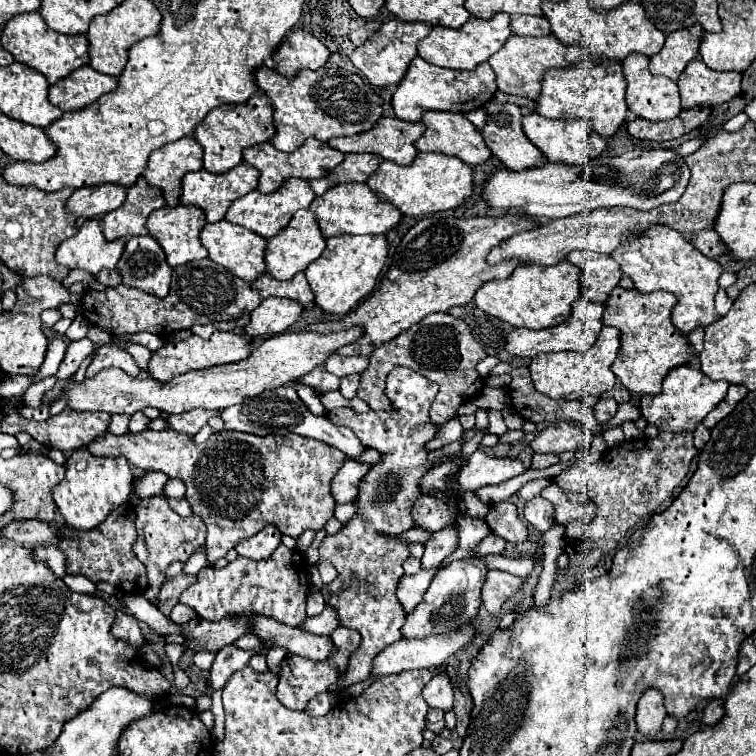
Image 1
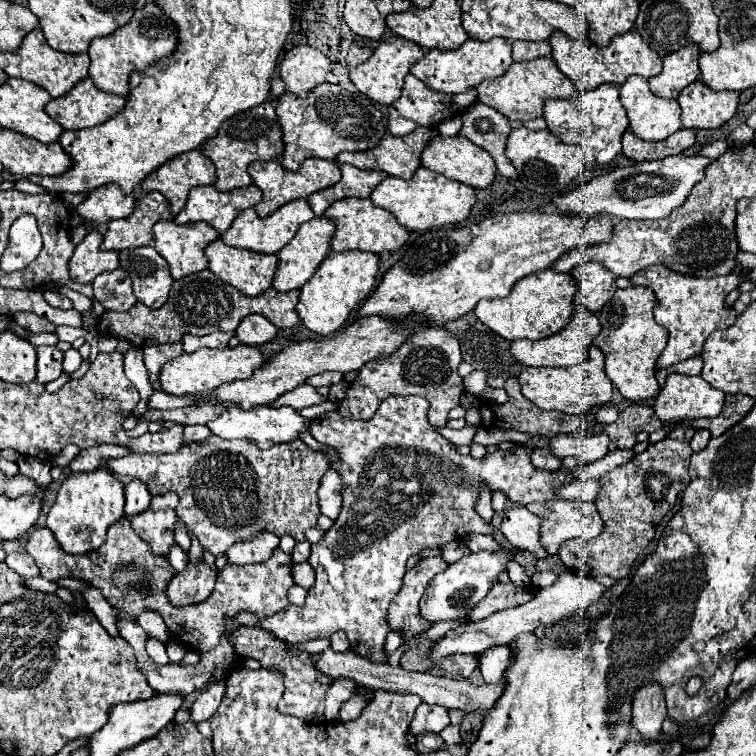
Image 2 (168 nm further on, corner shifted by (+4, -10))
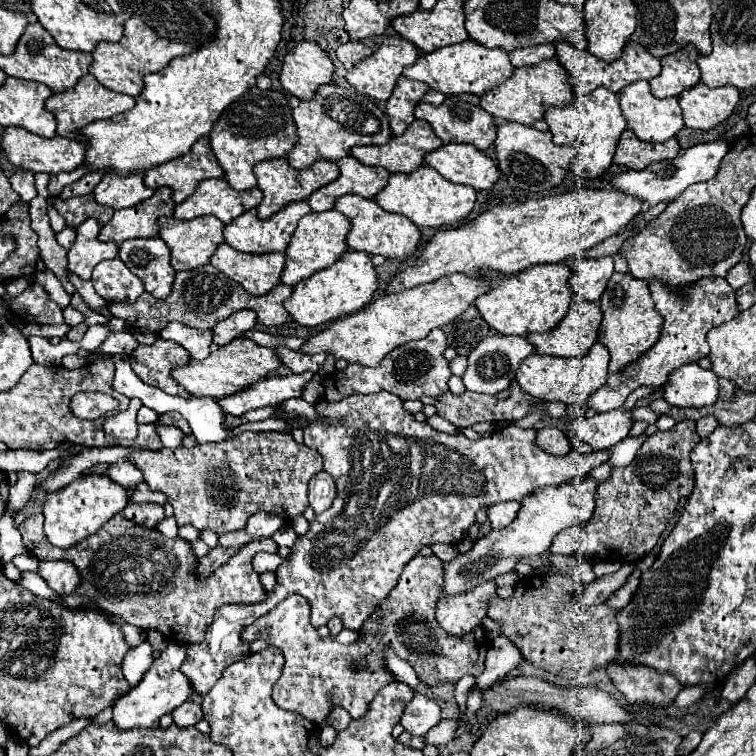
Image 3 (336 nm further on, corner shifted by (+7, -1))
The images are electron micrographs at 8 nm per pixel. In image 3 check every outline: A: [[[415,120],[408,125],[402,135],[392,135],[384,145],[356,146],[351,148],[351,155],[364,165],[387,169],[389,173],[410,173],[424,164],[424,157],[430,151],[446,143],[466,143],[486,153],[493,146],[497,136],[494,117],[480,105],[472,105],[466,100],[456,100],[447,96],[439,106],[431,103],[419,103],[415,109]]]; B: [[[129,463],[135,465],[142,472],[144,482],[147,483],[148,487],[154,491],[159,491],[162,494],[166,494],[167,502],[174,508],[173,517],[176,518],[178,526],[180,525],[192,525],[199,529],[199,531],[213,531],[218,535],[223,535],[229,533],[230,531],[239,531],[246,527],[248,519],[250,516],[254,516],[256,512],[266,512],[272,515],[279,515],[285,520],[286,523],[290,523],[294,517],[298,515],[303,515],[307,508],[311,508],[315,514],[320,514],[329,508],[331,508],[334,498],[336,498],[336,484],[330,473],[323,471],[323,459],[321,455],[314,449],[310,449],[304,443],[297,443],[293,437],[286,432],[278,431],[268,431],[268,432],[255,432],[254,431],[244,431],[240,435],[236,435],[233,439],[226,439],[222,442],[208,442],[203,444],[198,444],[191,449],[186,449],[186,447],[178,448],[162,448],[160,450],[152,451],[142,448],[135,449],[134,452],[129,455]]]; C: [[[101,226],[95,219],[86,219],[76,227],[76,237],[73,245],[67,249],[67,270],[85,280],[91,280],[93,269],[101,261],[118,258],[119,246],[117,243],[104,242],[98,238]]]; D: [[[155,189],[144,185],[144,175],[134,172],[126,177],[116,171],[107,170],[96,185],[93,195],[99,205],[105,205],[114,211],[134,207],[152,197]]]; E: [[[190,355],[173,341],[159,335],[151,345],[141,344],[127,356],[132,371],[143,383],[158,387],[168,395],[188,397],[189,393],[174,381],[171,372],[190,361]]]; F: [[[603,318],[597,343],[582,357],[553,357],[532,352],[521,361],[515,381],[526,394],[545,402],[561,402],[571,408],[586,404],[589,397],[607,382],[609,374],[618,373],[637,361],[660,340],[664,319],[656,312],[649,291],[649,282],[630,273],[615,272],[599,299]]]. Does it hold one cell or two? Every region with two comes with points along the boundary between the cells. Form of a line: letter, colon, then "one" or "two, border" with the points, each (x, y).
A: two, border (415, 119), (425, 120), (443, 143)
B: two, border (322, 470), (308, 482), (306, 496), (309, 507)
C: one
D: one
E: one
F: two, border (597, 342), (608, 351), (609, 373)

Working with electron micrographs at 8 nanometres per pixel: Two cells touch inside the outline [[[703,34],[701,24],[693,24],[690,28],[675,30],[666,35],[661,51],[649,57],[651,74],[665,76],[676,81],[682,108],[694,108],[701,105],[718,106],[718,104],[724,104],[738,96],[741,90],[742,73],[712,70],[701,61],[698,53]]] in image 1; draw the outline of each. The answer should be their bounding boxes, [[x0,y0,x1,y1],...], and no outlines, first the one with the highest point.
[[649,24,704,81],[676,58,742,108]]

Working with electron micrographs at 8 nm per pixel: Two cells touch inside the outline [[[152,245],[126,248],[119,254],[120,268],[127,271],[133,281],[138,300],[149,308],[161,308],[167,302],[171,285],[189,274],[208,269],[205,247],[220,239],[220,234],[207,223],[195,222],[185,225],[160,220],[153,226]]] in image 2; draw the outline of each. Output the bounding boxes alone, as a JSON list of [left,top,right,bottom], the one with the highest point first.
[[152,220,220,280],[118,245,174,308]]

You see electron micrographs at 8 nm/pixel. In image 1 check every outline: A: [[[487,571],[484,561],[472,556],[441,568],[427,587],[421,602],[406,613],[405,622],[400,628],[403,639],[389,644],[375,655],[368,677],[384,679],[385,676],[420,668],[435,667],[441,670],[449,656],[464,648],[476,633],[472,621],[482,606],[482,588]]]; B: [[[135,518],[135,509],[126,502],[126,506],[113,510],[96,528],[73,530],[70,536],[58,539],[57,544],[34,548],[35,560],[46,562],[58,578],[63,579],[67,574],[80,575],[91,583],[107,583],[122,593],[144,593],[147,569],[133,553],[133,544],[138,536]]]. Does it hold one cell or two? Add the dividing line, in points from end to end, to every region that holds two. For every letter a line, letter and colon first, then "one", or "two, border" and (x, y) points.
A: two, border (471, 623), (463, 624), (448, 634), (430, 634), (422, 639), (403, 639)
B: two, border (57, 544), (58, 549), (65, 556), (65, 570), (67, 573)

